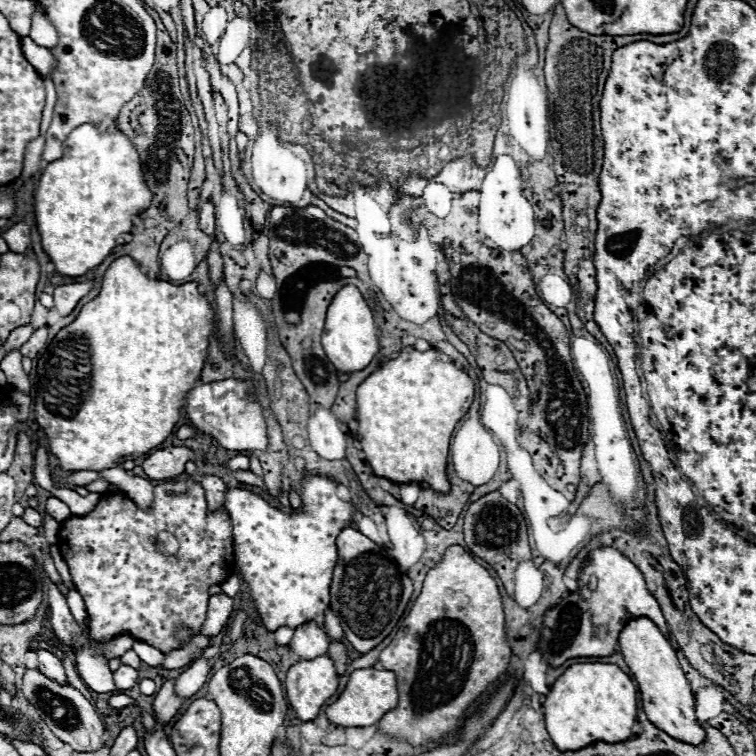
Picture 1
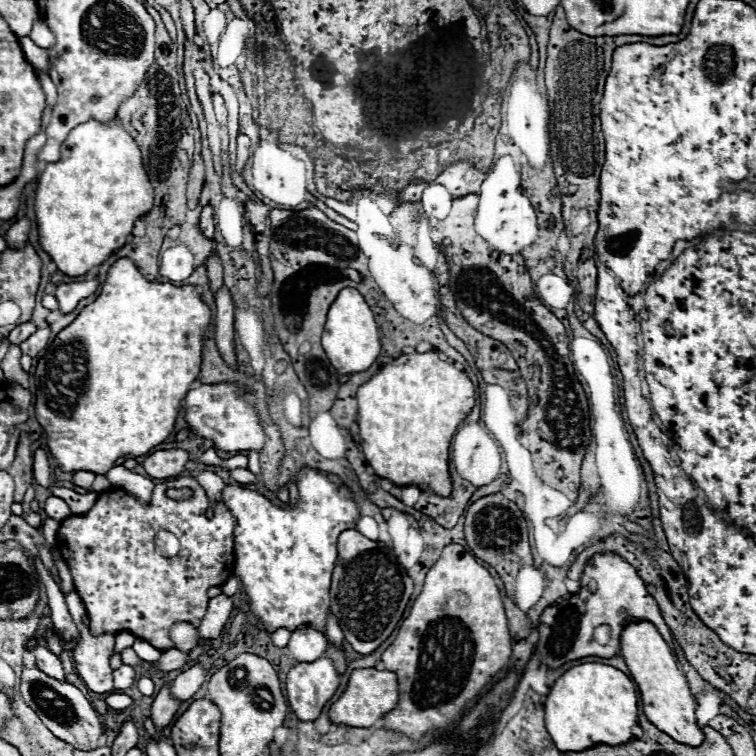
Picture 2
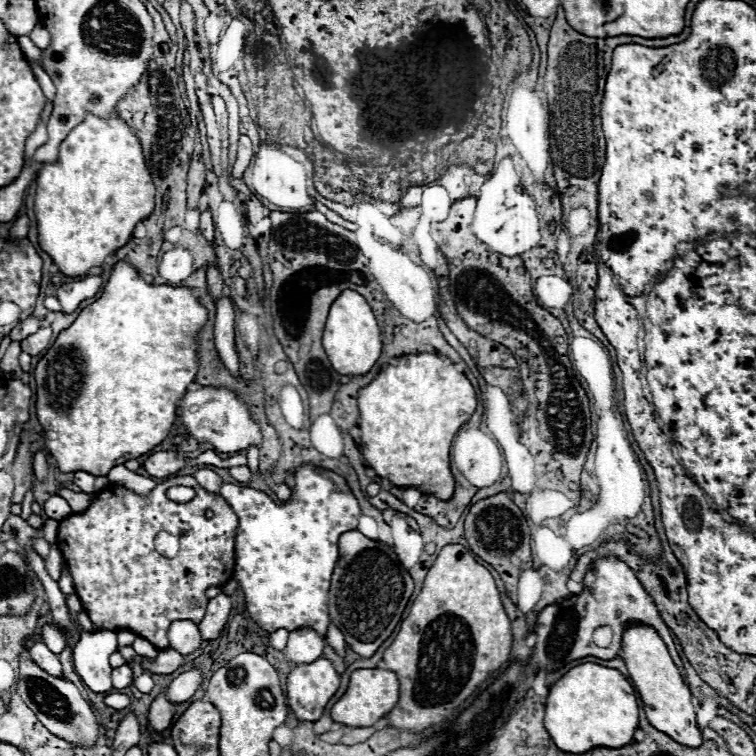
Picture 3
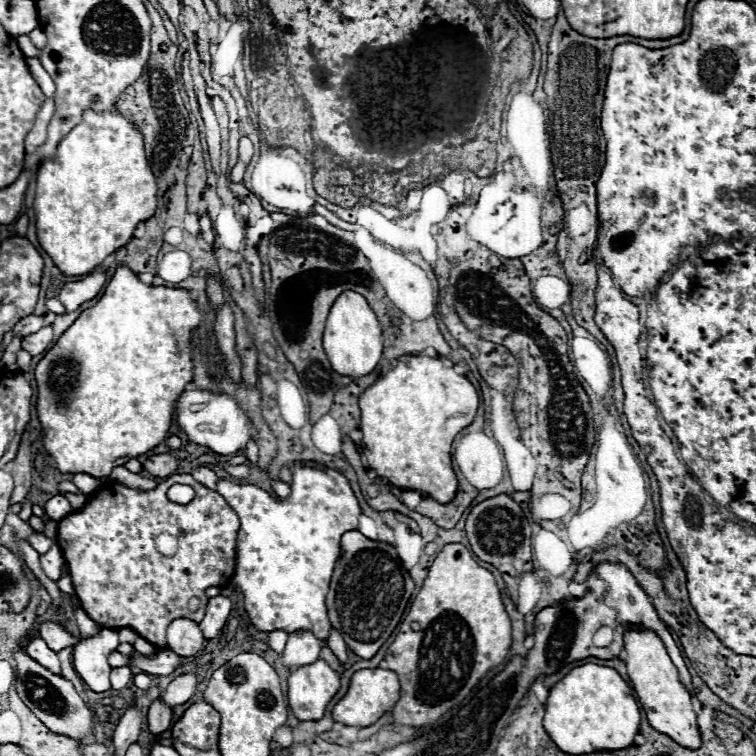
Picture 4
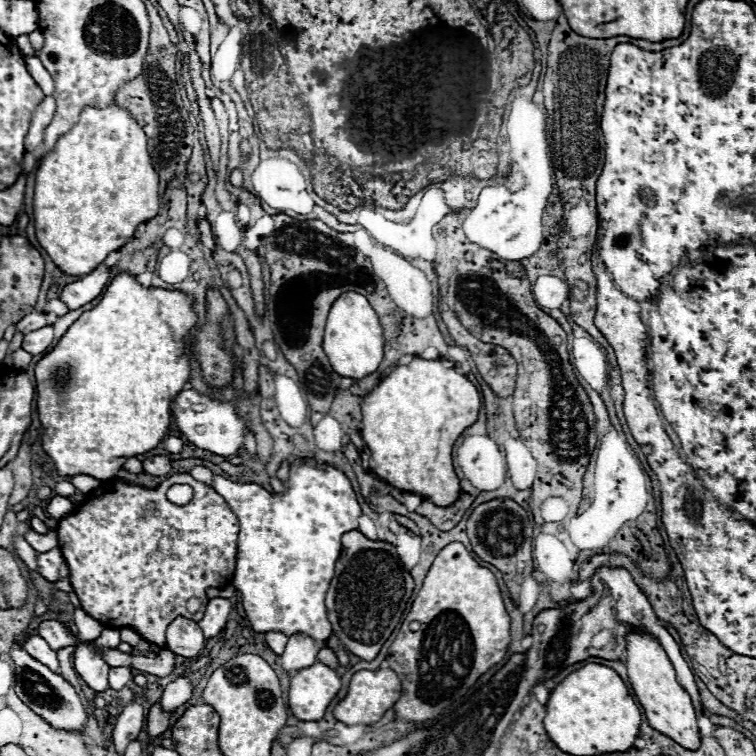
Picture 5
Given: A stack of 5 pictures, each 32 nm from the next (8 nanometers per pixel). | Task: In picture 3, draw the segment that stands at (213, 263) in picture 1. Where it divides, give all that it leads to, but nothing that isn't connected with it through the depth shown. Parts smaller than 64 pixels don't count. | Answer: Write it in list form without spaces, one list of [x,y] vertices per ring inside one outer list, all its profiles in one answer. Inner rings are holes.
[[[208,266],[208,290],[210,290],[210,296],[214,300],[220,298],[222,294],[222,288],[224,288],[224,280],[222,280],[222,274],[220,274],[220,266]]]

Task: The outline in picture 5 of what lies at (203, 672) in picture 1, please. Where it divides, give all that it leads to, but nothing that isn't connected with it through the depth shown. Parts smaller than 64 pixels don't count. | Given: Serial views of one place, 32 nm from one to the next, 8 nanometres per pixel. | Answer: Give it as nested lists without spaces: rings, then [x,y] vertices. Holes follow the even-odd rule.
[[[180,676],[176,678],[174,682],[170,682],[160,698],[160,704],[164,710],[172,712],[176,710],[178,706],[182,706],[184,702],[188,702],[192,698],[192,690],[194,690],[194,684],[192,684],[192,678],[190,676]]]

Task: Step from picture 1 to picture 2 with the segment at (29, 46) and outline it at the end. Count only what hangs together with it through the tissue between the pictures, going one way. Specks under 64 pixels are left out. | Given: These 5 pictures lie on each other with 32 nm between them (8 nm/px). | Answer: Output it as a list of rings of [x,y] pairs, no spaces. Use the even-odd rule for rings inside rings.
[[[28,36],[20,38],[20,44],[22,44],[22,52],[24,52],[26,60],[28,60],[34,68],[38,68],[40,72],[48,74],[48,70],[50,70],[50,56],[48,56],[48,50],[36,46]]]

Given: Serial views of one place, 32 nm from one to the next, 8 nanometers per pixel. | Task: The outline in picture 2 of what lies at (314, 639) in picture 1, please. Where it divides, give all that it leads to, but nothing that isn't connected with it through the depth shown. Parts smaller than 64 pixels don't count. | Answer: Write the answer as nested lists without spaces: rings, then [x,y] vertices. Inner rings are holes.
[[[300,626],[292,632],[292,638],[288,642],[288,652],[298,662],[312,662],[320,656],[324,656],[328,648],[328,638],[324,632],[316,630],[314,626]]]

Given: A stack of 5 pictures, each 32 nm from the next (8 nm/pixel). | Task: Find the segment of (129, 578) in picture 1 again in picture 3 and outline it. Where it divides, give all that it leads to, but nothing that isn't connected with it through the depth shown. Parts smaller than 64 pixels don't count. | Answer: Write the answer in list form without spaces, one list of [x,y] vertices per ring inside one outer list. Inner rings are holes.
[[[170,476],[146,498],[126,490],[124,486],[108,484],[104,490],[100,490],[100,494],[96,492],[92,506],[86,512],[70,514],[60,522],[56,546],[60,548],[74,578],[76,594],[92,620],[94,632],[130,630],[154,644],[158,650],[164,650],[170,648],[166,636],[170,624],[174,620],[192,620],[194,624],[200,624],[208,604],[206,590],[210,586],[222,586],[232,578],[236,526],[238,518],[222,496],[208,494],[192,476]],[[172,486],[190,486],[196,490],[196,496],[190,502],[172,502],[166,498],[166,490]],[[162,530],[180,538],[180,552],[176,558],[164,558],[154,550],[154,538]]]

